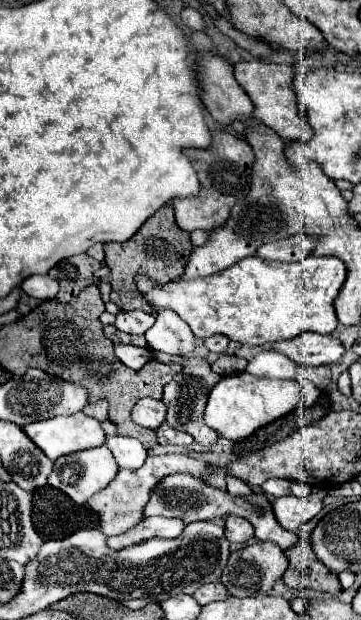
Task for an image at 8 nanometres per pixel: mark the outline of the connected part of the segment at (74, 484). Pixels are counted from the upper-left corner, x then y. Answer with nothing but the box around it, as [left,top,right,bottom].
[49,445,119,505]

